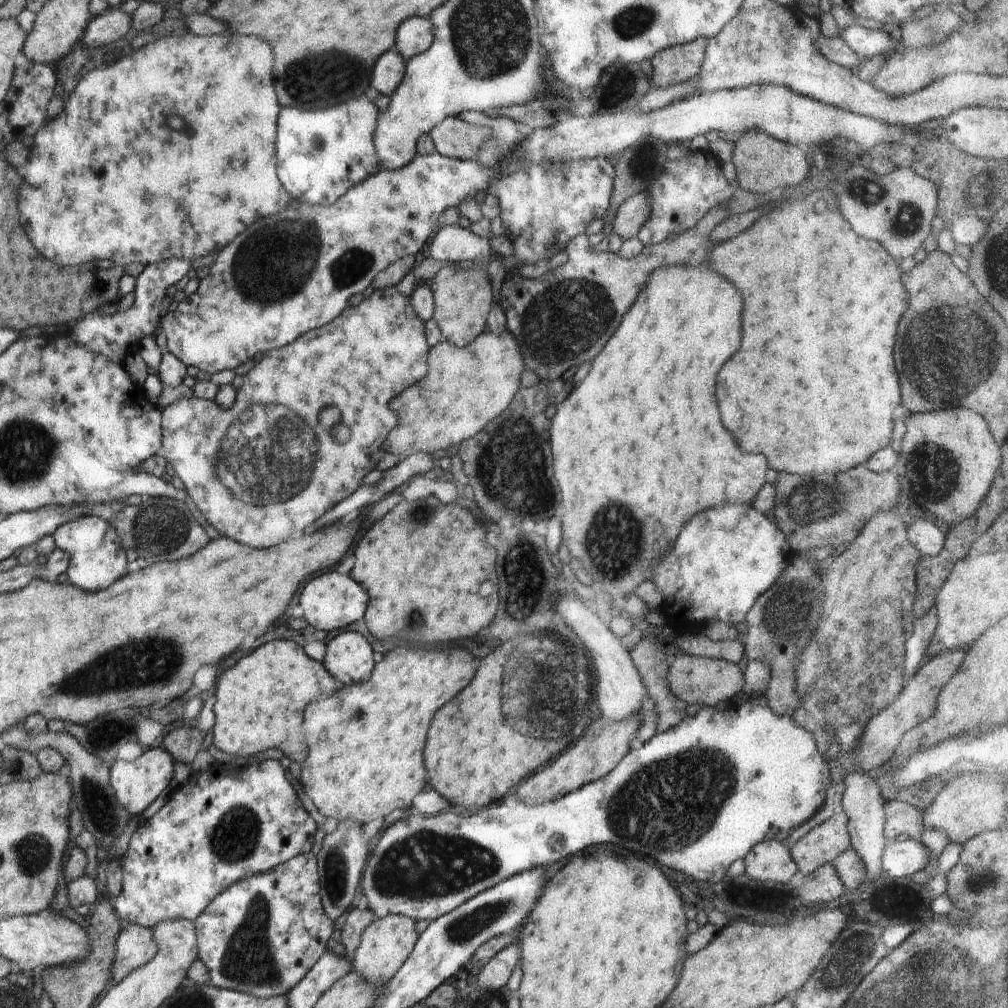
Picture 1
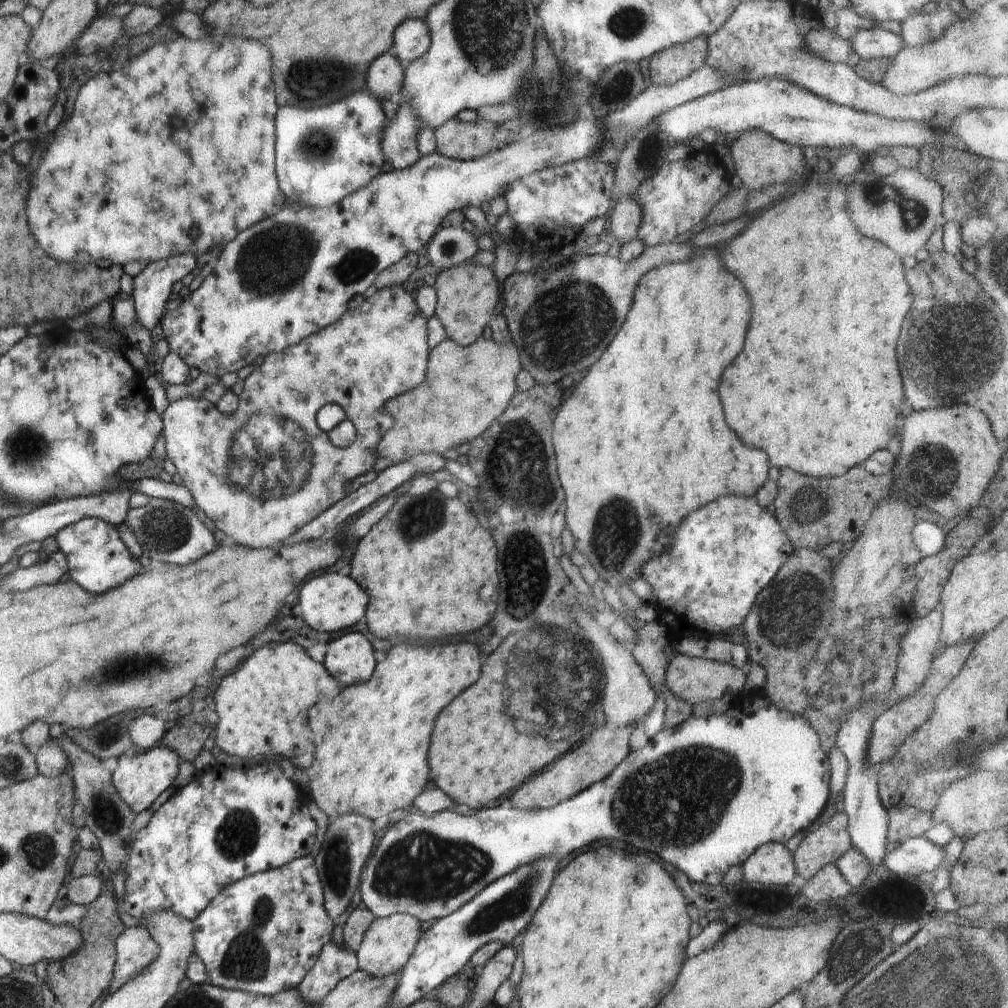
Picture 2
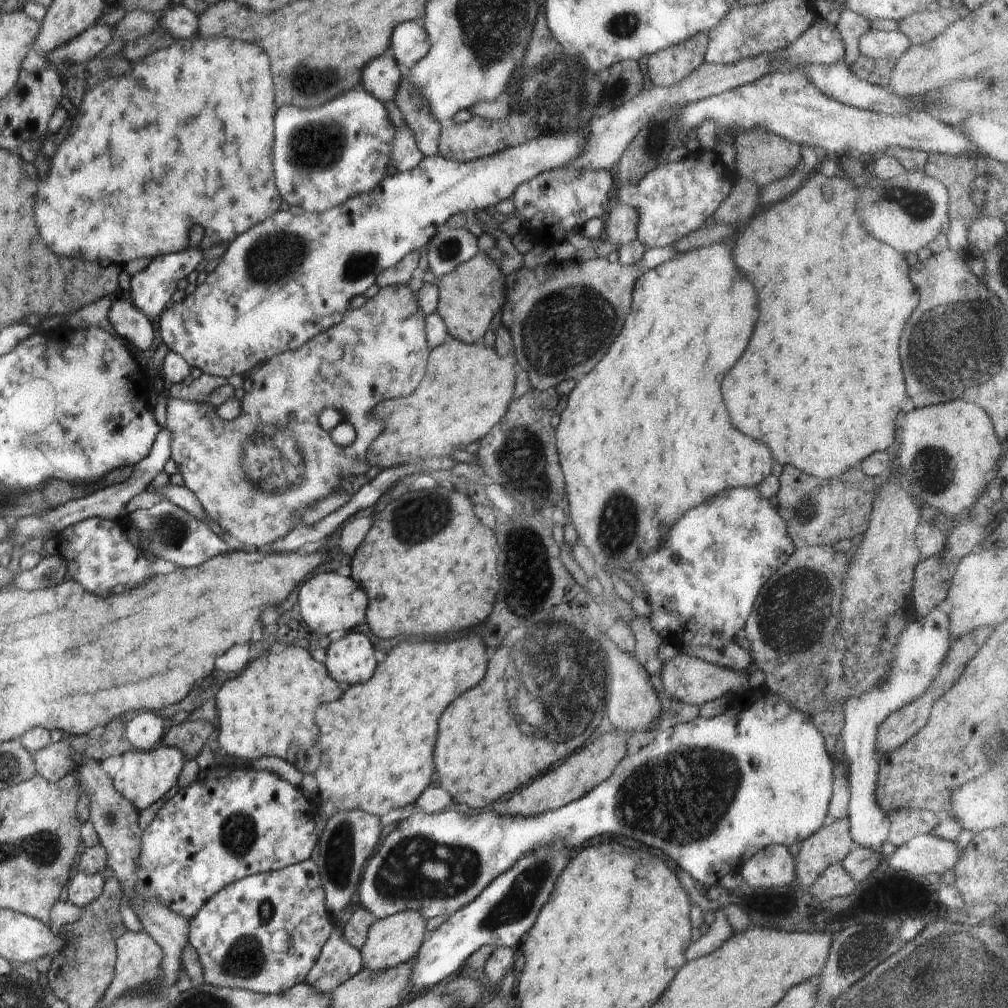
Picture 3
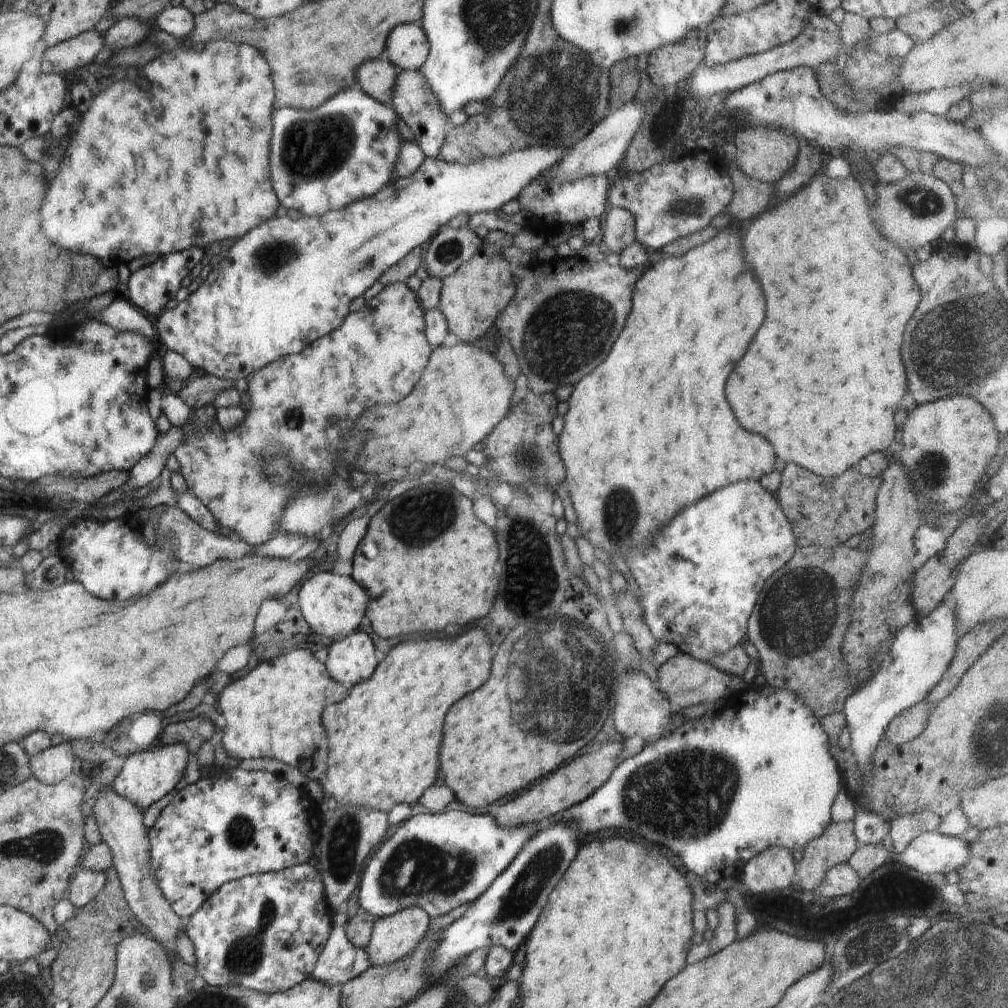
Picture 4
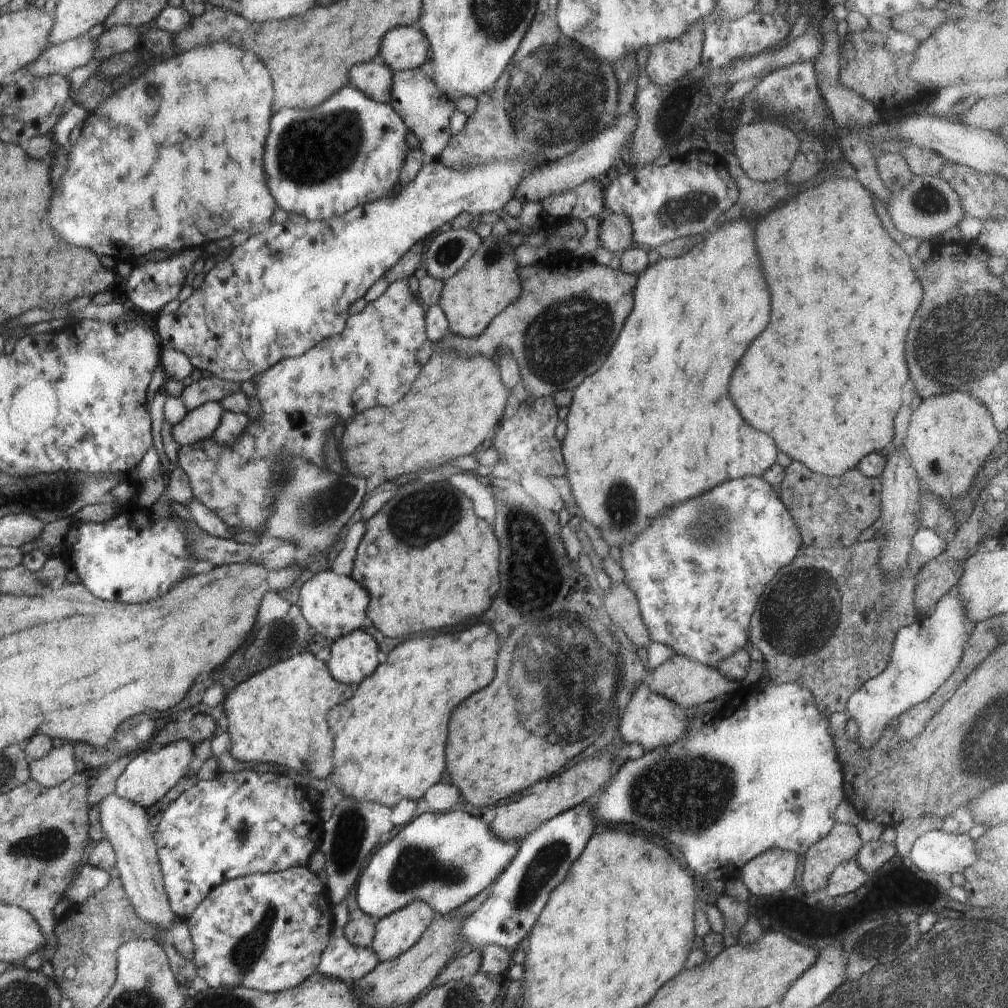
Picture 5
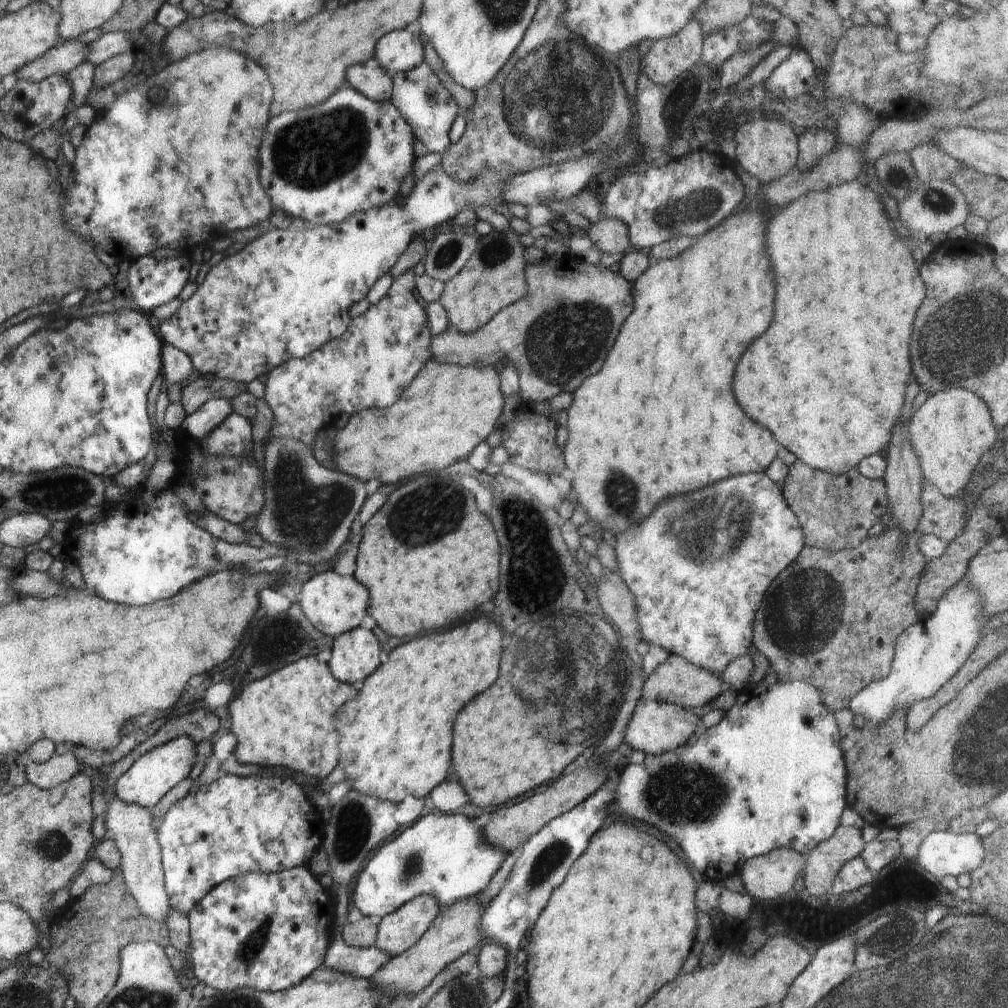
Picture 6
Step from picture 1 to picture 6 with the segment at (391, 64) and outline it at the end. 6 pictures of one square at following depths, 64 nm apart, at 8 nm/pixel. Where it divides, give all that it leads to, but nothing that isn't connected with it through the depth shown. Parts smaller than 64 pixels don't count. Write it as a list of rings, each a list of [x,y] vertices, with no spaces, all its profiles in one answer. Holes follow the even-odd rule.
[[[375,62],[350,66],[346,84],[376,102],[390,101],[393,93],[392,74]]]

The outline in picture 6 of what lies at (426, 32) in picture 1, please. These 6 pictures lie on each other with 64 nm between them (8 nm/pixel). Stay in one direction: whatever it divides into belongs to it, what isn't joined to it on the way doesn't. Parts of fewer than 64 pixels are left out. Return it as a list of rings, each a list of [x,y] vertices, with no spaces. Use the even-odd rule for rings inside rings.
[[[408,29],[388,32],[380,38],[373,62],[383,66],[392,75],[403,73],[420,66],[424,62],[424,46],[421,33]]]

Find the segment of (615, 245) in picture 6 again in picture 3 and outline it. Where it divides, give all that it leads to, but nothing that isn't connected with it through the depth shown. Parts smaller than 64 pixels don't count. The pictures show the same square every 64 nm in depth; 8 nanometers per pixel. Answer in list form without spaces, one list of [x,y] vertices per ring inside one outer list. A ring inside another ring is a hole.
[[[614,204],[605,217],[604,238],[612,245],[626,246],[637,239],[638,213],[632,206]]]

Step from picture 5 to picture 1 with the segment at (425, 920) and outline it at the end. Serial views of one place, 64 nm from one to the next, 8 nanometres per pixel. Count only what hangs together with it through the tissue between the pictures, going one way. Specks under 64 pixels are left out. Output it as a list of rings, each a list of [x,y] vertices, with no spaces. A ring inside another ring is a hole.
[[[392,914],[376,918],[364,932],[353,956],[353,970],[373,986],[384,986],[400,970],[418,940],[416,921],[408,916]]]

